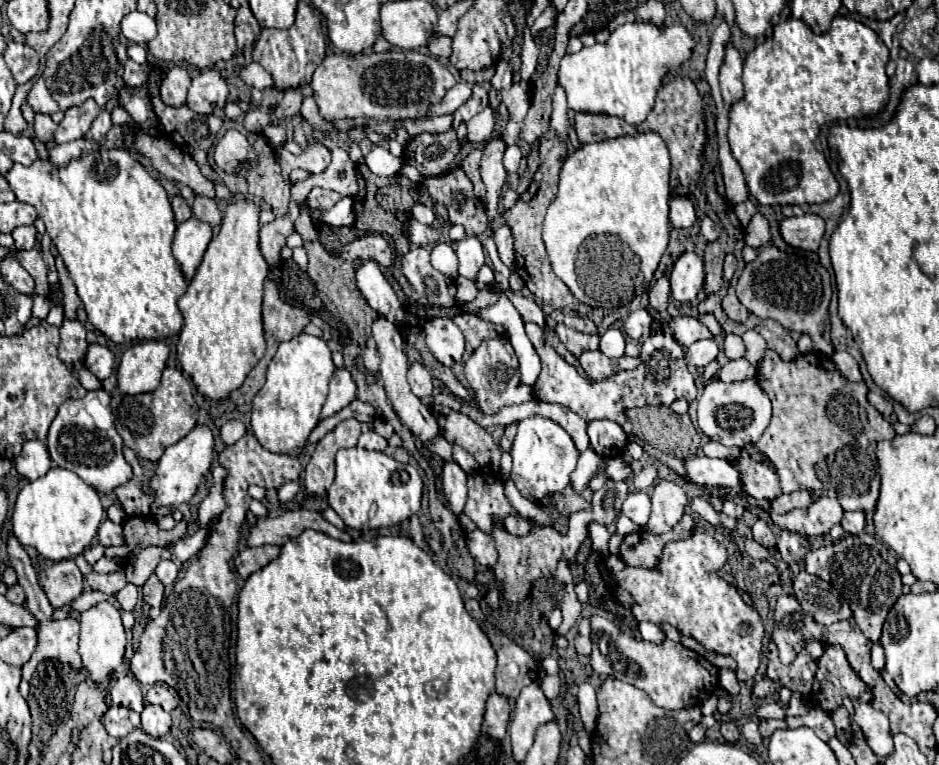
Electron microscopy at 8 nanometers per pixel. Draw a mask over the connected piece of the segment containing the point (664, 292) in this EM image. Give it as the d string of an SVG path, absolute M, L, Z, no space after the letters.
M665 272L665 276L659 278L649 292L649 308L659 314L665 314L667 302L669 302L669 280L667 280L667 272Z

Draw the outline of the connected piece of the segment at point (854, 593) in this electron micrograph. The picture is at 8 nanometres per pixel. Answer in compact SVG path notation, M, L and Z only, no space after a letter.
M865 532L861 534L845 534L837 544L821 546L817 550L811 550L805 554L805 570L809 574L815 574L827 582L831 582L843 598L849 602L853 610L853 618L861 632L871 640L877 642L881 636L881 626L887 618L887 612L895 604L895 600L901 596L901 574L889 566L889 548L877 540L875 536L869 536Z

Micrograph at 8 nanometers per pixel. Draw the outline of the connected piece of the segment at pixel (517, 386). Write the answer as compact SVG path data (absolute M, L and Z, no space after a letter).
M491 338L481 342L481 346L471 352L469 360L465 362L465 378L471 386L471 390L475 392L475 400L477 406L485 412L485 414L493 414L503 406L511 406L511 404L523 404L533 400L533 388L525 386L519 380L519 370L517 370L517 356L513 352L513 346L507 338Z

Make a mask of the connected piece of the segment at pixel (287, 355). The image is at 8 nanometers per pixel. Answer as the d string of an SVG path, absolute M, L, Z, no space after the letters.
M299 334L277 348L277 354L267 368L265 386L257 392L251 412L253 434L265 450L285 456L305 454L307 438L319 422L333 370L331 350L323 338Z

